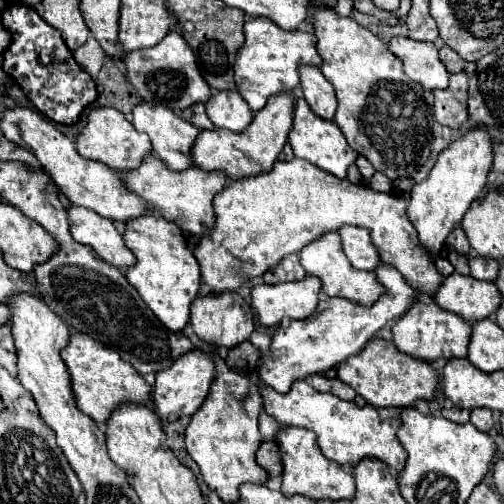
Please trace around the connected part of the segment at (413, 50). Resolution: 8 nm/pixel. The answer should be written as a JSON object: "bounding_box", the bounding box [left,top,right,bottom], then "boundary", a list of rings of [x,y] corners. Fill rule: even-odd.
{"bounding_box":[389,37,449,91],"boundary":[[[393,37],[389,49],[403,61],[407,77],[421,83],[427,91],[445,89],[449,83],[449,73],[439,61],[439,49],[435,43],[413,41],[409,37]]]}

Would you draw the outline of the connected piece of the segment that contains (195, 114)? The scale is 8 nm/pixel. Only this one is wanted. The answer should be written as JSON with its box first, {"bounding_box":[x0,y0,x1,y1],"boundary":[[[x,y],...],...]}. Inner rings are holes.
{"bounding_box":[181,103,215,129],"boundary":[[[197,103],[197,105],[191,105],[189,109],[185,109],[181,113],[181,117],[189,119],[193,125],[197,125],[199,129],[213,129],[215,125],[209,121],[207,113],[205,113],[205,105],[203,103]]]}

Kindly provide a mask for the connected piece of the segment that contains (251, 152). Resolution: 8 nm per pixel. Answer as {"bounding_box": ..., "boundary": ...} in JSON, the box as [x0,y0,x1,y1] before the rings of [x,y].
{"bounding_box":[191,93,295,177],"boundary":[[[293,93],[271,95],[271,99],[267,101],[267,107],[255,113],[251,125],[245,131],[241,133],[233,133],[229,129],[201,131],[191,151],[193,165],[203,171],[223,171],[229,177],[251,177],[251,175],[271,171],[293,127],[293,109],[295,109]]]}

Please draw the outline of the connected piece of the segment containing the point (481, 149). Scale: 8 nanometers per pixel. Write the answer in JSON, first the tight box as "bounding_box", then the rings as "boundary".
{"bounding_box":[409,129,493,253],"boundary":[[[469,129],[455,141],[451,141],[437,157],[429,177],[411,189],[409,221],[419,233],[419,241],[427,251],[439,253],[447,235],[461,223],[469,205],[479,197],[485,187],[487,173],[493,165],[493,137],[485,129]]]}

